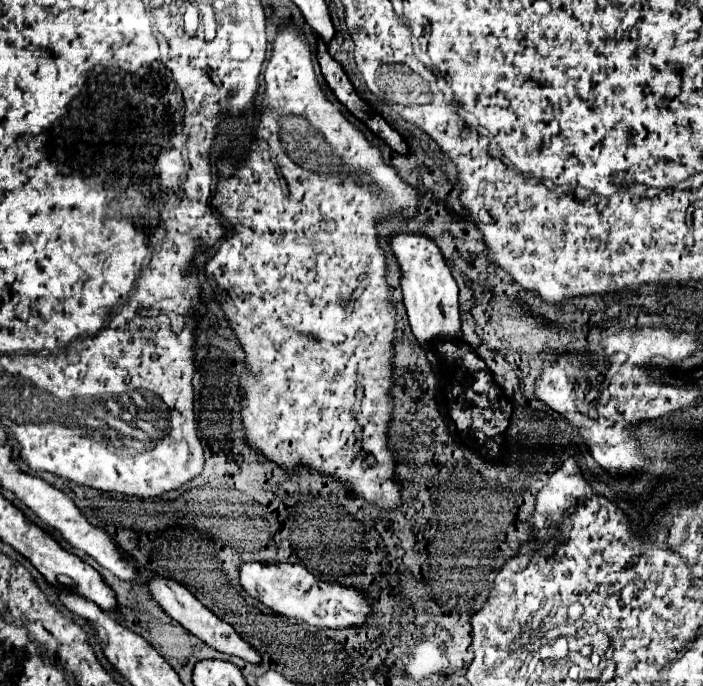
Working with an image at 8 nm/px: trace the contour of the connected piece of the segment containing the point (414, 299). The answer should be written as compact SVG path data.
M396 232L388 238L388 244L400 266L400 274L402 274L400 284L402 284L404 306L408 312L408 322L420 344L428 350L430 340L462 336L460 312L458 312L458 286L436 242L422 232L414 232L414 234Z

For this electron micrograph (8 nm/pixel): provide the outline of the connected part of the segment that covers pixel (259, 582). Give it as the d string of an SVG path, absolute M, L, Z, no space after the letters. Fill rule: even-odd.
M244 562L238 566L240 586L258 602L272 608L274 612L304 620L312 626L324 628L344 628L366 620L370 606L364 594L356 588L346 588L338 584L318 582L304 566L298 564L264 564L264 562Z

